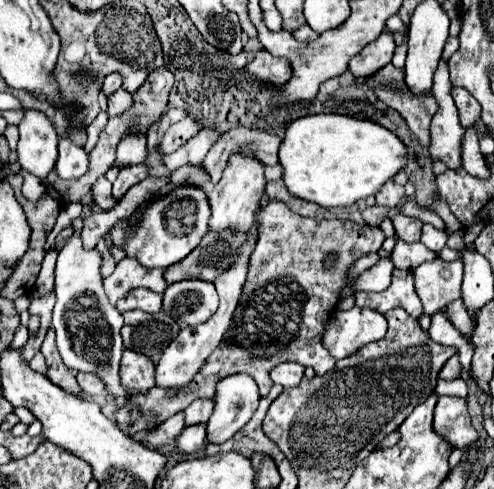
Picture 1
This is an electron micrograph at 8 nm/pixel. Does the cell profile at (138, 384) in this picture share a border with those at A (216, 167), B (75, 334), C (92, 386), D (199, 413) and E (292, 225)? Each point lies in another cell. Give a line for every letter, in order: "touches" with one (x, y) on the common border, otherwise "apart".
A: apart
B: touches (119, 376)
C: apart
D: apart
E: touches (142, 392)

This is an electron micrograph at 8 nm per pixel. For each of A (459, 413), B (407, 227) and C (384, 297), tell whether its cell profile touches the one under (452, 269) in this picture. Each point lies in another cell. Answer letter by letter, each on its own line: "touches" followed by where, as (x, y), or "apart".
A: apart
B: apart
C: touches (417, 293)

